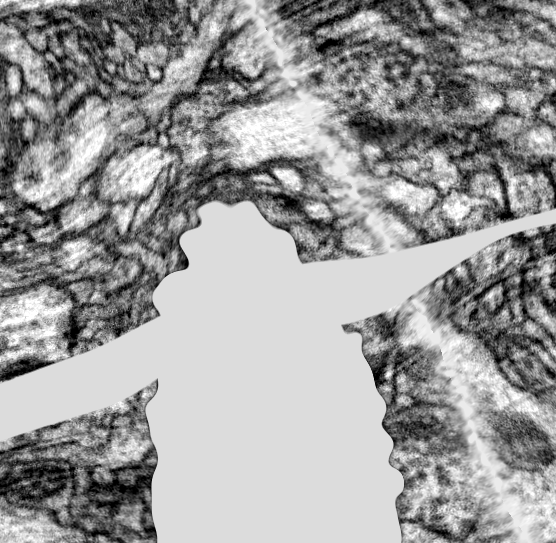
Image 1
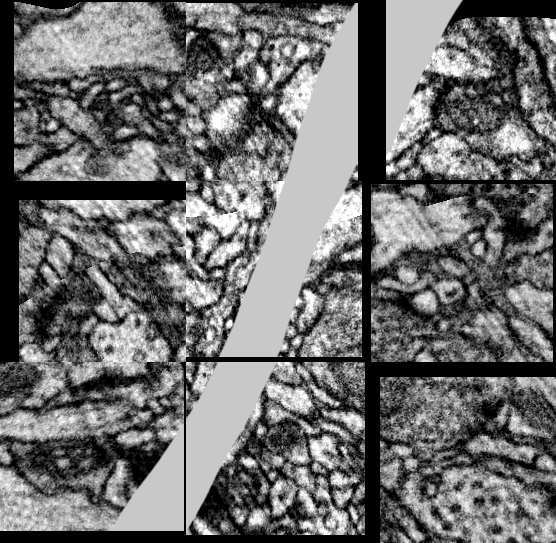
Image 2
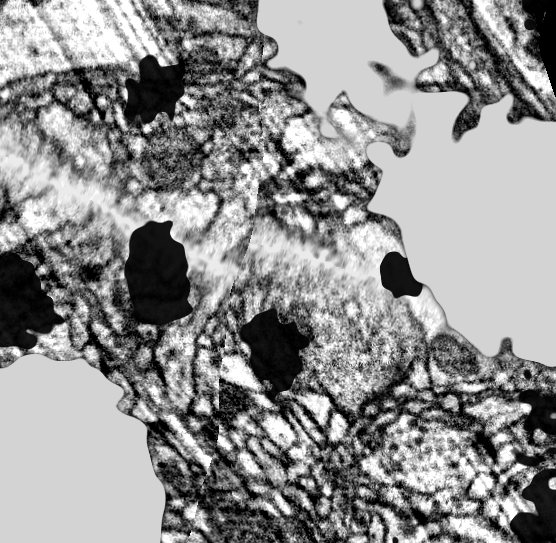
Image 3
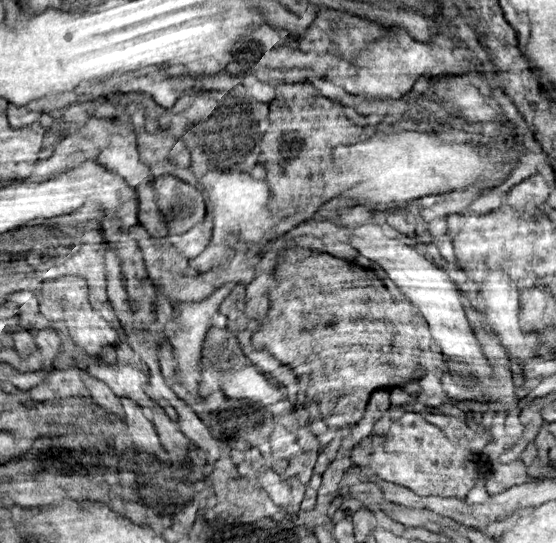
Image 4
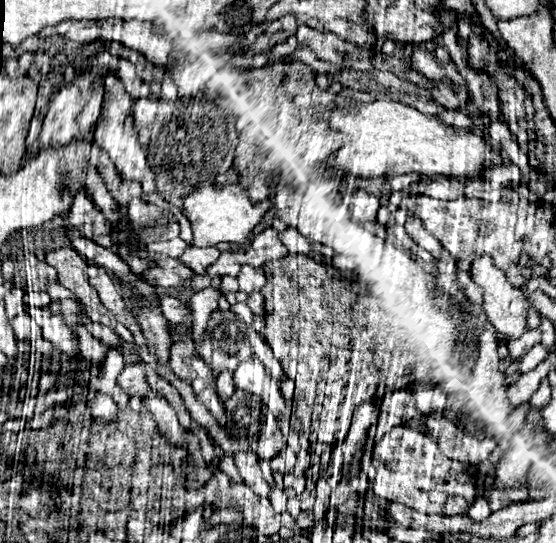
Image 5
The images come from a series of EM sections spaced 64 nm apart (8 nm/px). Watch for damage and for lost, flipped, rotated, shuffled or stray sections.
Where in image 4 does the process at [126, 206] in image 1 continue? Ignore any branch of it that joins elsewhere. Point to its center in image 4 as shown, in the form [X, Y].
[197, 240]

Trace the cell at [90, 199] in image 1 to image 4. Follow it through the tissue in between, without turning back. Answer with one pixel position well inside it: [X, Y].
[184, 208]

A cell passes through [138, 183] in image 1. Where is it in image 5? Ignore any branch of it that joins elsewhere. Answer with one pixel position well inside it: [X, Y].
[222, 216]

